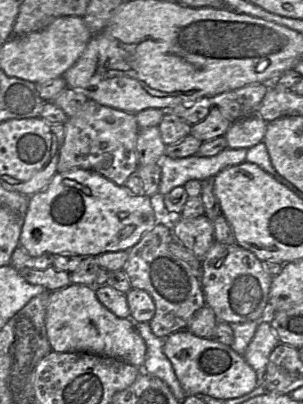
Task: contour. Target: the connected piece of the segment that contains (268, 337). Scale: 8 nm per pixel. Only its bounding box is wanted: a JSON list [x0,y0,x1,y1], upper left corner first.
[243,317,280,386]

